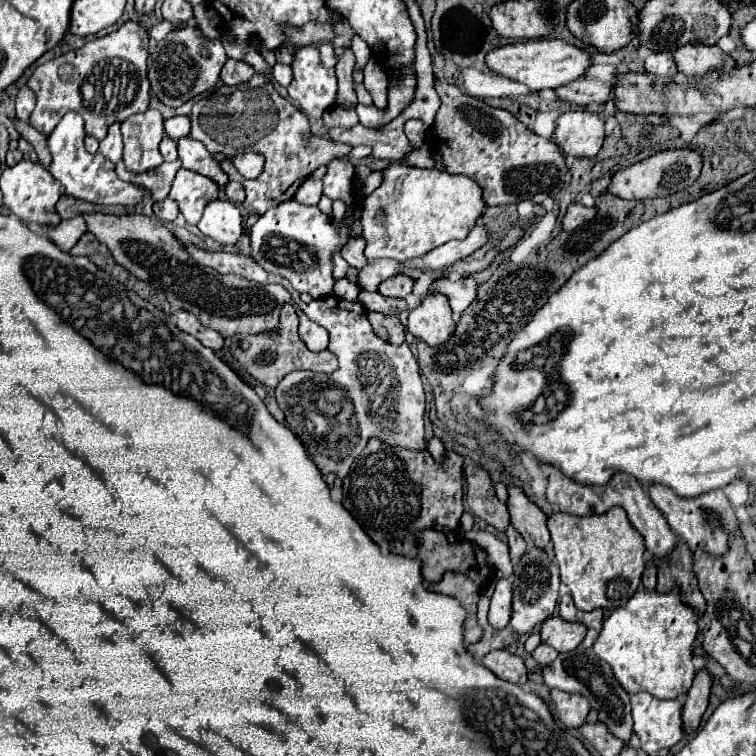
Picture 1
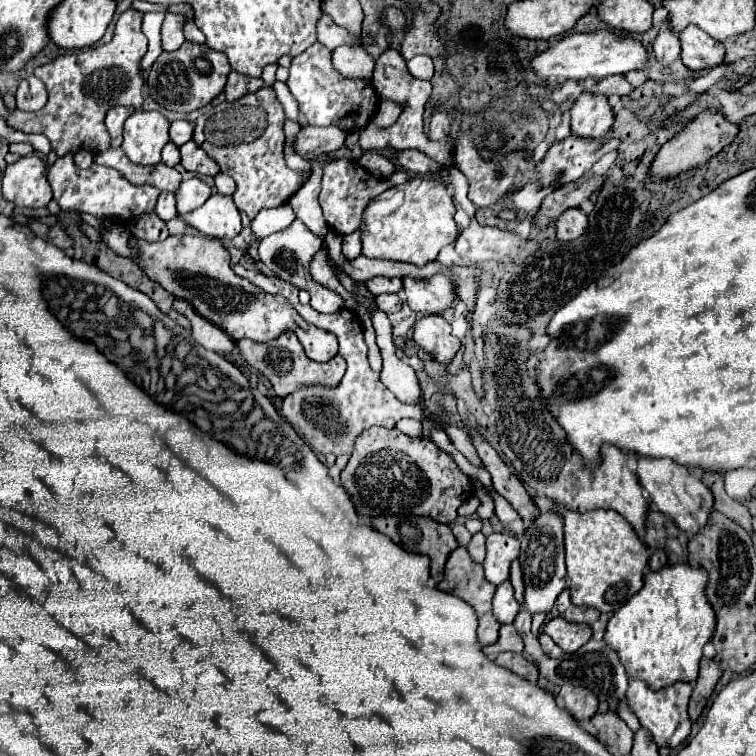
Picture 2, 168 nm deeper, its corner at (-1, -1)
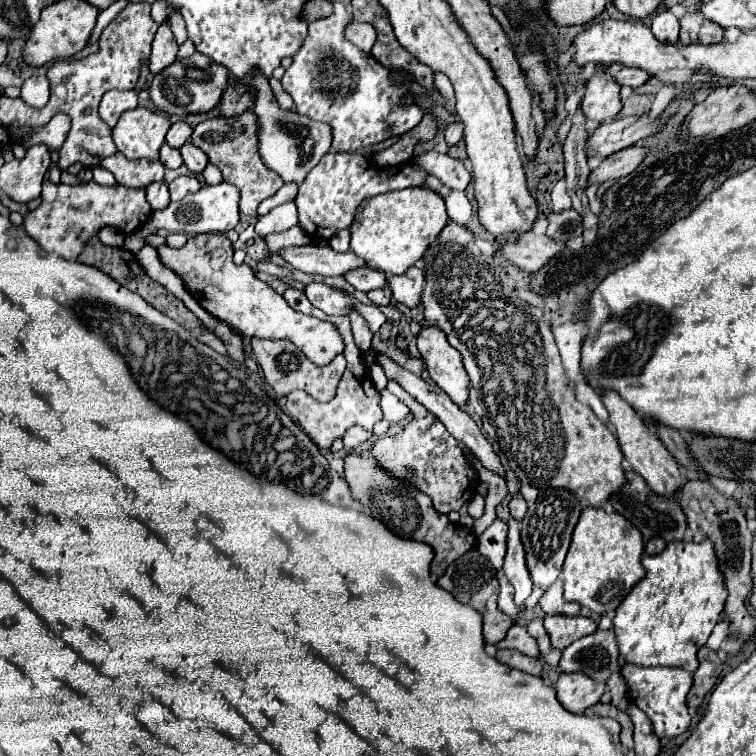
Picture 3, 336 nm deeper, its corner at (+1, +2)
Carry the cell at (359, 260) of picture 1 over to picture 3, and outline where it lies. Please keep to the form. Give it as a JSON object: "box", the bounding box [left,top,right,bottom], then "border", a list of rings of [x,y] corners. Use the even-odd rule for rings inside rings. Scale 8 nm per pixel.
{"box":[328,230,350,252],"border":[[[340,230],[336,232],[336,236],[332,236],[328,240],[328,246],[336,252],[348,252],[350,250],[350,232],[348,230]]]}

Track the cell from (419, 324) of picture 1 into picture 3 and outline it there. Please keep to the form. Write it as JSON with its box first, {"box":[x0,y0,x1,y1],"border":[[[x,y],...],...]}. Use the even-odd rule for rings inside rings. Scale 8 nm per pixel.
{"box":[418,326,468,406],"border":[[[436,326],[422,328],[418,334],[418,350],[426,362],[430,378],[452,396],[458,406],[464,406],[468,400],[468,374],[462,366],[462,356],[452,348]]]}

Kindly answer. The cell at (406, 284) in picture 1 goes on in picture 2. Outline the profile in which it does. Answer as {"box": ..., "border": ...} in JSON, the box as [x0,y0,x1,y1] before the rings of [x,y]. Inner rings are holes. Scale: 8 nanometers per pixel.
{"box":[366,277,402,295],"border":[[[374,277],[370,281],[366,281],[368,289],[374,293],[374,295],[380,295],[380,293],[398,293],[402,289],[402,279],[388,279],[388,277]]]}

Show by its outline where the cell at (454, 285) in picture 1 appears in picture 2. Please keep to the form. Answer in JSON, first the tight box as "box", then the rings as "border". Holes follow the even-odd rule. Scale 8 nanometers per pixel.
{"box":[404,271,456,313],"border":[[[446,271],[434,275],[426,281],[414,281],[410,277],[404,279],[404,293],[408,305],[416,313],[442,313],[450,309],[456,301],[454,277]]]}

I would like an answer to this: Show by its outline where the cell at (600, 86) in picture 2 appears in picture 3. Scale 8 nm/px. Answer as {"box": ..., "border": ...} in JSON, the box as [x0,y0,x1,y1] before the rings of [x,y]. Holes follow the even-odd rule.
{"box":[608,64,650,88],"border":[[[612,64],[608,68],[608,72],[622,84],[622,86],[630,86],[630,88],[638,88],[642,86],[650,74],[640,70],[640,68],[624,68],[624,64]]]}

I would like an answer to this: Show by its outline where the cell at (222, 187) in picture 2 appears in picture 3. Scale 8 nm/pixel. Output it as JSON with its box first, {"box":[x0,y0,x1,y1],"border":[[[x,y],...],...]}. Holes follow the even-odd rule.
{"box":[202,164,222,184],"border":[[[208,164],[208,166],[202,170],[202,176],[204,176],[206,184],[218,184],[218,182],[222,182],[222,174],[220,174],[218,166],[214,166],[214,164]]]}

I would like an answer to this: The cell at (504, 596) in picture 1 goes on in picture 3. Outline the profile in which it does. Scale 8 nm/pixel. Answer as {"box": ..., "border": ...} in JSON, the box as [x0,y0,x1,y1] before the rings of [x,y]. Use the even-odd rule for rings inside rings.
{"box":[498,570,522,618],"border":[[[498,570],[498,582],[500,582],[500,596],[498,596],[498,608],[504,610],[510,618],[516,618],[518,612],[522,610],[520,606],[514,604],[514,588],[504,576],[504,570]]]}

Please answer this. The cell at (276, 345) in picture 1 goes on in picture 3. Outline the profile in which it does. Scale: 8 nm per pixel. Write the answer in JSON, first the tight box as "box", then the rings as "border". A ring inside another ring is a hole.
{"box":[252,338,346,402],"border":[[[254,338],[252,340],[252,352],[254,352],[254,358],[258,360],[258,364],[264,370],[266,382],[280,396],[286,396],[292,390],[304,390],[304,392],[312,394],[318,402],[328,402],[328,400],[334,398],[336,386],[338,386],[338,382],[342,378],[342,372],[346,368],[346,360],[344,360],[342,354],[336,356],[328,366],[316,366],[304,356],[304,352],[300,352],[300,348],[296,348],[288,340],[260,340],[260,338]]]}

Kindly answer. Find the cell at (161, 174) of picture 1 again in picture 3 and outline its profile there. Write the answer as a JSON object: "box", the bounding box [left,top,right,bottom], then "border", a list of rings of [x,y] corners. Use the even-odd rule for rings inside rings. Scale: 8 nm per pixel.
{"box":[102,152,166,188],"border":[[[120,152],[104,158],[102,166],[128,188],[146,188],[152,182],[162,182],[166,170],[158,160],[128,160]]]}

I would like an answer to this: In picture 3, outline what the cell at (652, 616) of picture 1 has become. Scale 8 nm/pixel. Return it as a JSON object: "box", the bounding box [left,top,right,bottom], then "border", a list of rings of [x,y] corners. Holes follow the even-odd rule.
{"box":[614,540,728,672],"border":[[[710,540],[696,542],[672,542],[660,554],[644,556],[642,566],[646,568],[646,576],[630,590],[630,594],[620,602],[614,616],[614,632],[620,646],[620,654],[626,662],[638,666],[678,666],[688,672],[698,668],[696,652],[706,644],[712,628],[716,626],[720,612],[724,610],[728,590],[724,584],[724,574],[720,572],[716,550]]]}

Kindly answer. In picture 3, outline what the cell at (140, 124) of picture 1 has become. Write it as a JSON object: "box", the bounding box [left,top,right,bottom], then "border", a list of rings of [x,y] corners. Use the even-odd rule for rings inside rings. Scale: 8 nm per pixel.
{"box":[114,106,170,160],"border":[[[138,106],[120,116],[114,126],[114,144],[128,160],[158,160],[168,128],[170,120],[166,116]]]}

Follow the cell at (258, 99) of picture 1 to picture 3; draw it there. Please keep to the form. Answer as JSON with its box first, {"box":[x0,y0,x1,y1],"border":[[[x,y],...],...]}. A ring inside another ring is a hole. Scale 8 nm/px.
{"box":[192,110,282,216],"border":[[[250,110],[232,118],[218,116],[218,118],[200,122],[192,132],[192,142],[206,152],[212,164],[220,168],[226,182],[240,188],[240,196],[242,196],[240,212],[244,212],[246,216],[256,216],[258,204],[268,196],[272,196],[282,186],[280,176],[270,172],[260,160],[258,138],[256,138],[256,116],[252,116]],[[210,140],[220,140],[220,142],[210,142]]]}

